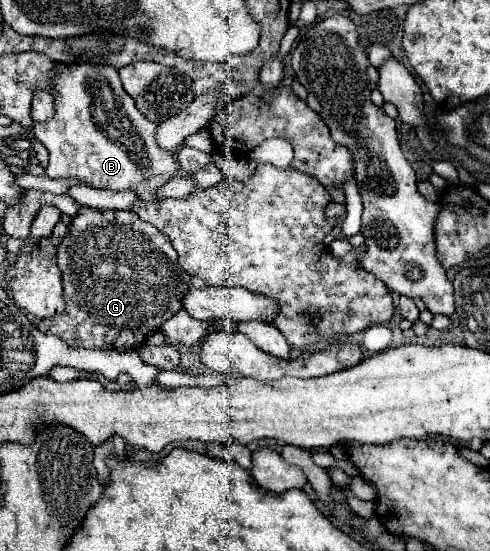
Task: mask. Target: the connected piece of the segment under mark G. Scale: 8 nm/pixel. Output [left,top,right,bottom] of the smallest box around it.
[38,205,192,349]

